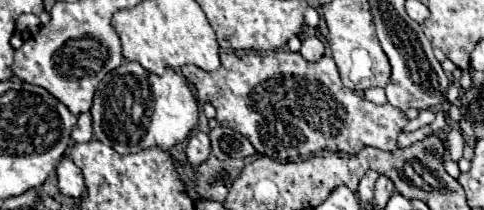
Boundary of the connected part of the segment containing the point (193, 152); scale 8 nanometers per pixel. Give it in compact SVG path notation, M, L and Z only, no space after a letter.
M194 132L192 138L190 138L190 142L188 142L186 154L188 154L188 162L190 164L202 164L202 162L206 162L208 156L210 156L210 138L208 138L208 134Z

